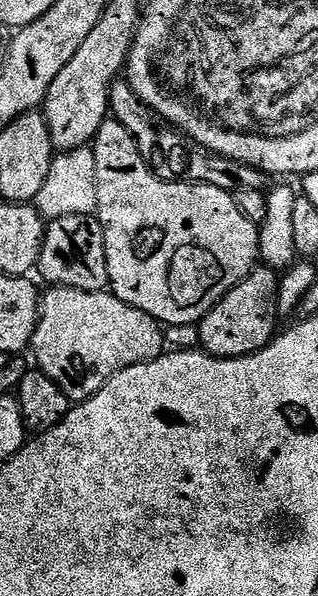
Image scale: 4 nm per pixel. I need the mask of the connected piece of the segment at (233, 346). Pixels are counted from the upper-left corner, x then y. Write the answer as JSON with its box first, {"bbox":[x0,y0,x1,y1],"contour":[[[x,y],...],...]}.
{"bbox":[198,266,280,358],"contour":[[[265,266],[255,267],[254,271],[245,276],[232,291],[226,293],[217,304],[214,305],[207,316],[203,316],[198,327],[198,343],[201,351],[208,352],[212,356],[220,358],[232,358],[233,356],[247,356],[256,350],[260,350],[265,344],[269,344],[276,335],[274,327],[280,323],[278,315],[278,281],[279,273]]]}

